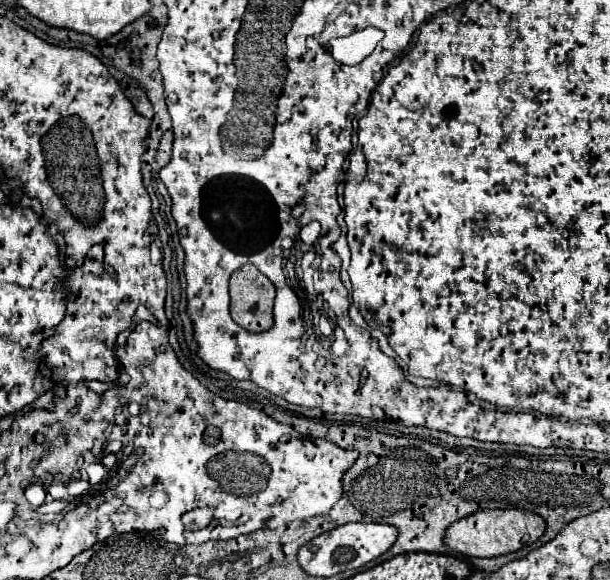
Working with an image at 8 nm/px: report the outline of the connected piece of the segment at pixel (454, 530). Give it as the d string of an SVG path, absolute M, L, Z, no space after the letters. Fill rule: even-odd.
M480 510L466 518L456 520L446 528L444 546L462 556L476 556L476 558L490 558L508 552L520 550L524 544L534 542L544 532L544 522L538 514L522 512L522 510Z

